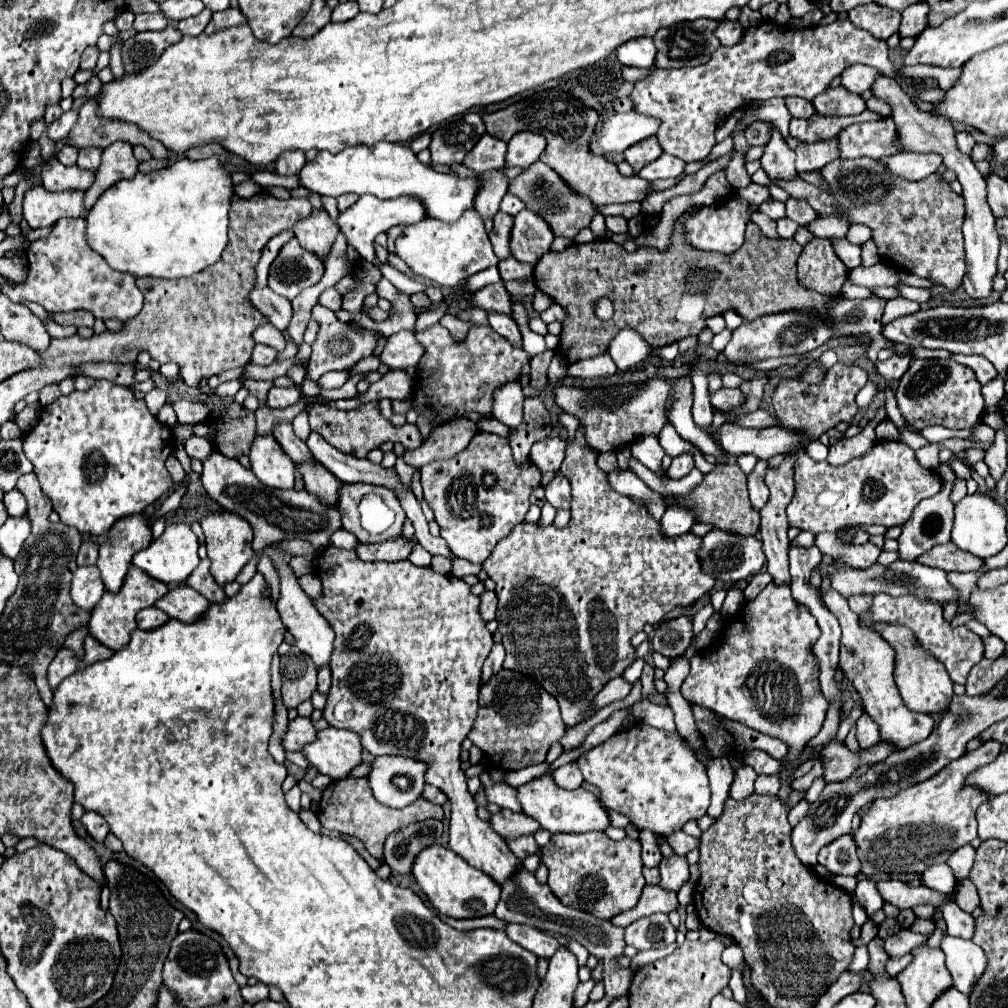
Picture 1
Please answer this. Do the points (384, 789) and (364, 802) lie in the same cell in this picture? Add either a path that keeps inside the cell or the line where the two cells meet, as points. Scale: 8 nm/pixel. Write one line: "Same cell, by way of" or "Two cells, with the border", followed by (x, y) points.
Two cells, with the border (365, 778), (373, 796), (385, 806), (401, 809), (422, 797)

